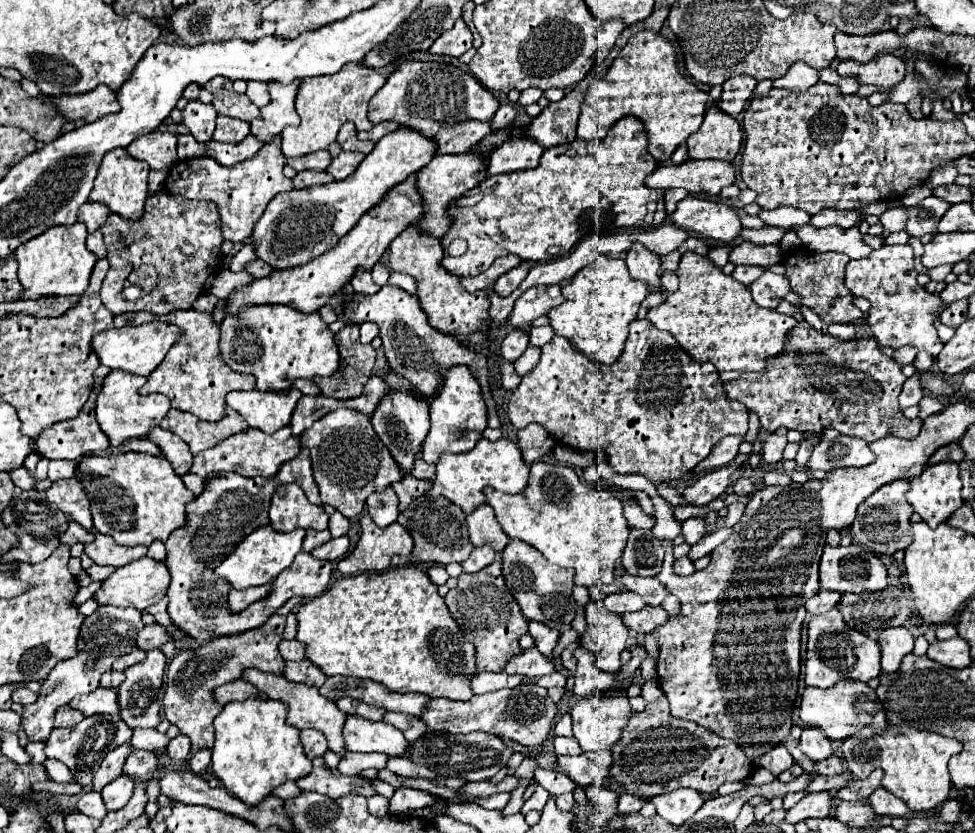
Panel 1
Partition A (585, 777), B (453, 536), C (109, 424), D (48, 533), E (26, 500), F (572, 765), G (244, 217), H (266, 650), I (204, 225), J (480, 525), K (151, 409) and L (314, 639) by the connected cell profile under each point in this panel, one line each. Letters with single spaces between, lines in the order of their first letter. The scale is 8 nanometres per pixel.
A F
B
C K
D E
G
H
I
J
L

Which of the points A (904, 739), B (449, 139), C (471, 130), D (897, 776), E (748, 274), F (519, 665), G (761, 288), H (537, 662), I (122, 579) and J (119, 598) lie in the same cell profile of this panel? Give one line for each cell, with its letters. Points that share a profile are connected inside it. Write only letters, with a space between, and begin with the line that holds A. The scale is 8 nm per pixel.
A D
B C
E
F H
G
I J

